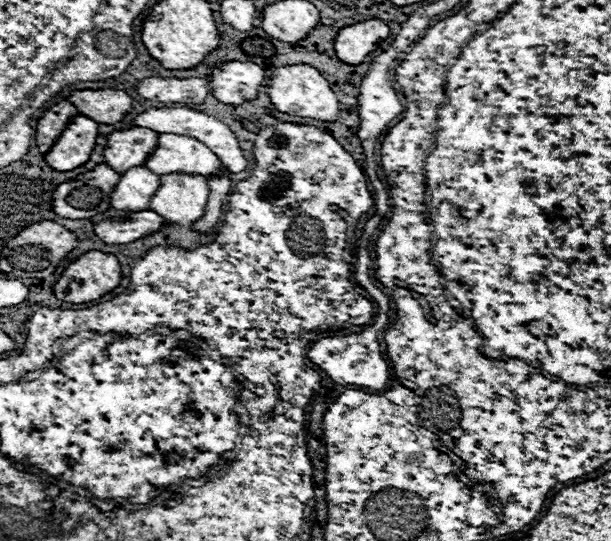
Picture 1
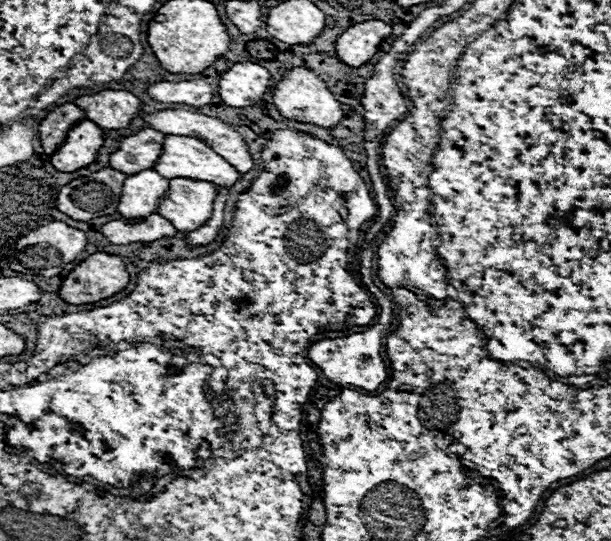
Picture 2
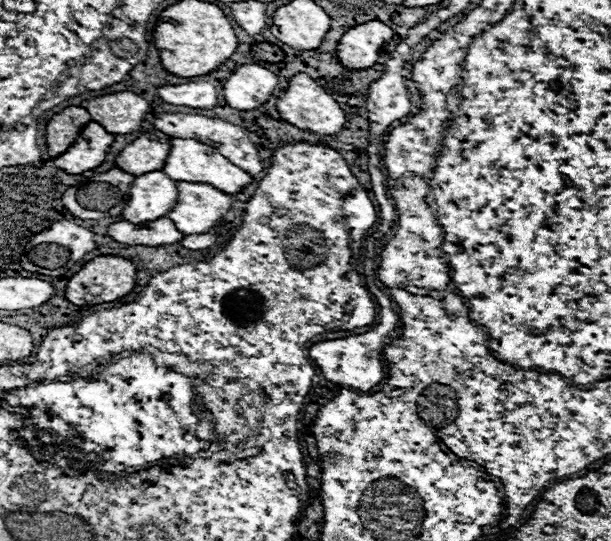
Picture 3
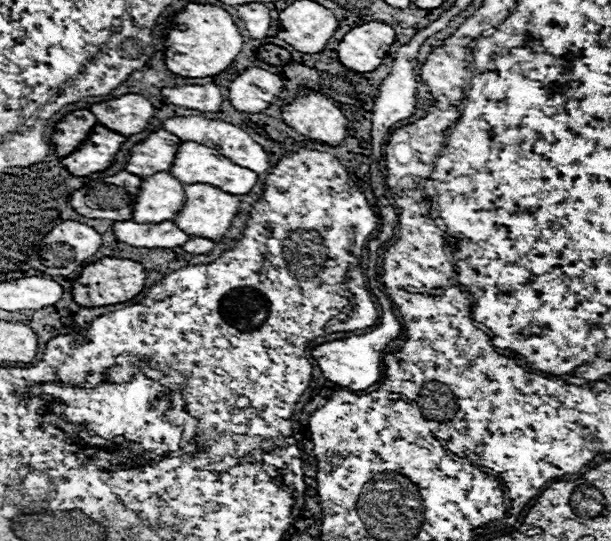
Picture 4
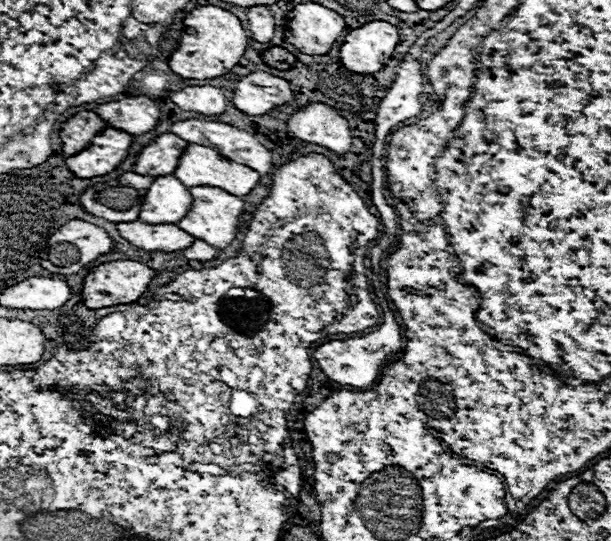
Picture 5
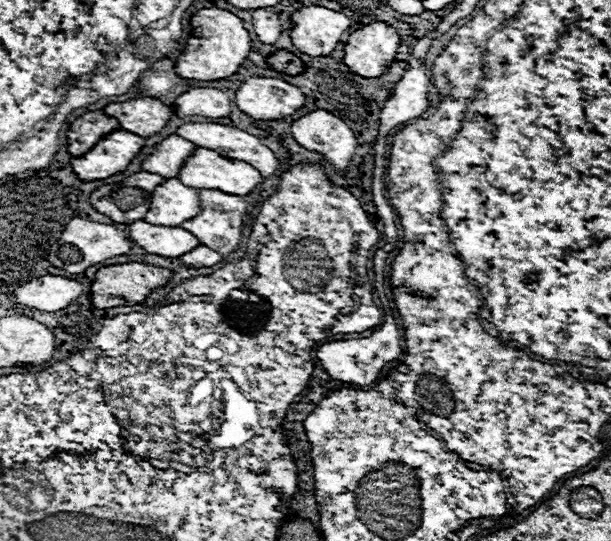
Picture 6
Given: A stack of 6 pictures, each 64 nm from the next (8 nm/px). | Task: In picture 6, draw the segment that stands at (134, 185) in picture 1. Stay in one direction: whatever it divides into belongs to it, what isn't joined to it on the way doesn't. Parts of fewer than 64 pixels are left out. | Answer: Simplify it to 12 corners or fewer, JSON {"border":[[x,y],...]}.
{"border":[[178,178],[152,194],[144,222],[180,226],[200,214],[200,196]]}

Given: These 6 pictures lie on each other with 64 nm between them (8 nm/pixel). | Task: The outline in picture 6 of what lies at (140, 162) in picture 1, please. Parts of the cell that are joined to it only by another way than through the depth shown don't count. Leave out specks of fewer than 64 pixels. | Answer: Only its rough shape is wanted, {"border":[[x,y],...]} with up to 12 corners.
{"border":[[172,134],[144,160],[146,172],[176,178],[196,144]]}

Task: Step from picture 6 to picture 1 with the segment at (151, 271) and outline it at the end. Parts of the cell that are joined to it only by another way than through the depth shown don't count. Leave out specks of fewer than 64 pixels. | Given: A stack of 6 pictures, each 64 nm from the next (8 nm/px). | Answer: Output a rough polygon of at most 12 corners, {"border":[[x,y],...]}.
{"border":[[90,250],[64,270],[54,294],[92,302],[118,288],[120,260]]}

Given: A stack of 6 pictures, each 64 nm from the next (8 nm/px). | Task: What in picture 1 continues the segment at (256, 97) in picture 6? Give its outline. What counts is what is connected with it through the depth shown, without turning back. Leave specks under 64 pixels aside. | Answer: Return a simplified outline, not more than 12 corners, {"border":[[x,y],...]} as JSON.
{"border":[[254,62],[212,70],[212,94],[222,104],[254,100],[266,80]]}

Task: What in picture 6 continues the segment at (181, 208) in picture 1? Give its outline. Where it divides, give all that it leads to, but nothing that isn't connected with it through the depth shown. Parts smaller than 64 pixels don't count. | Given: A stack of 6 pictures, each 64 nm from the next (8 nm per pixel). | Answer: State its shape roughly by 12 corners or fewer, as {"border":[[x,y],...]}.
{"border":[[198,190],[202,212],[182,228],[220,256],[236,252],[248,202]]}

